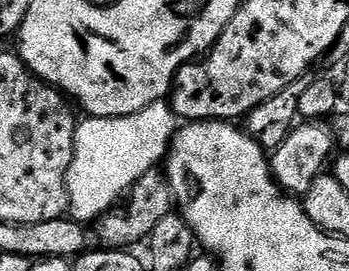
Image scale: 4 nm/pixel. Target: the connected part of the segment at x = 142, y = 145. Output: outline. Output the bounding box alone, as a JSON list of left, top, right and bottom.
[66,100,175,223]

